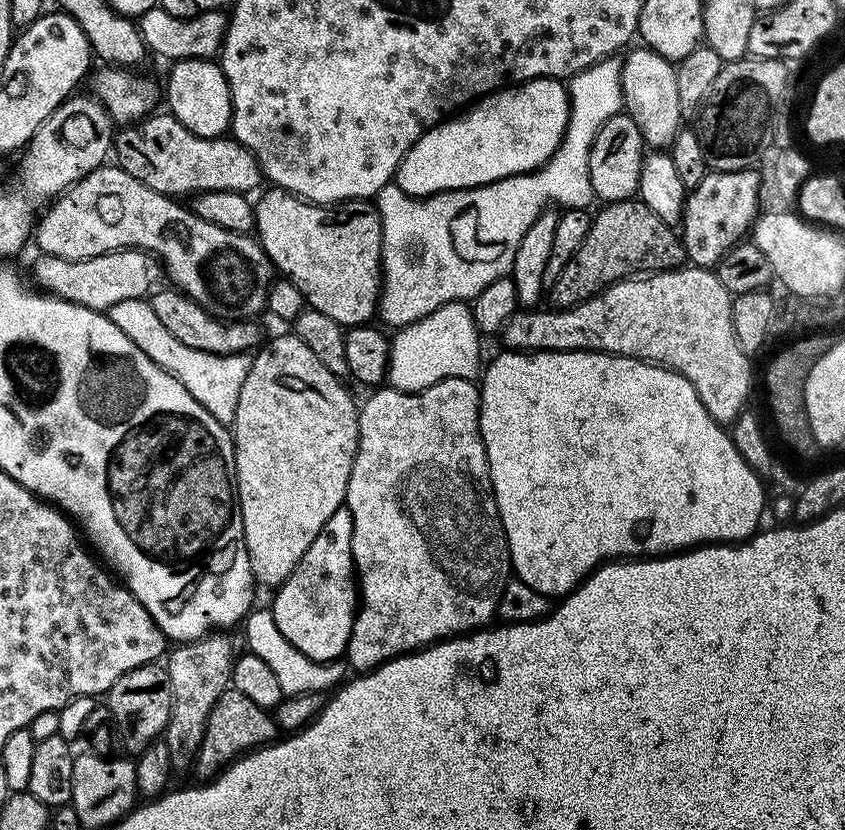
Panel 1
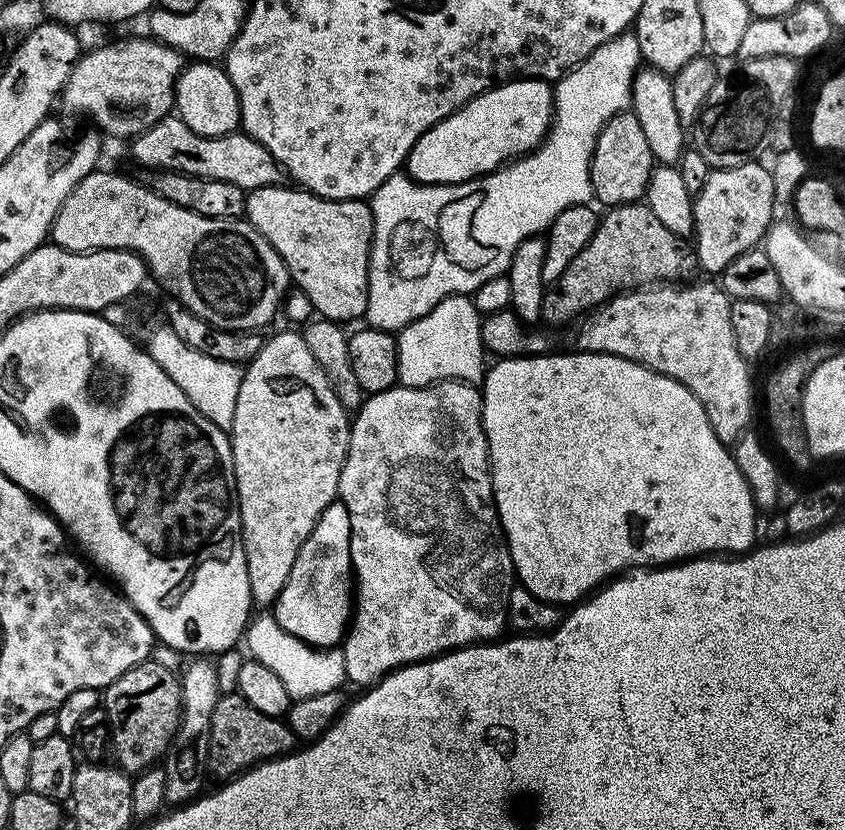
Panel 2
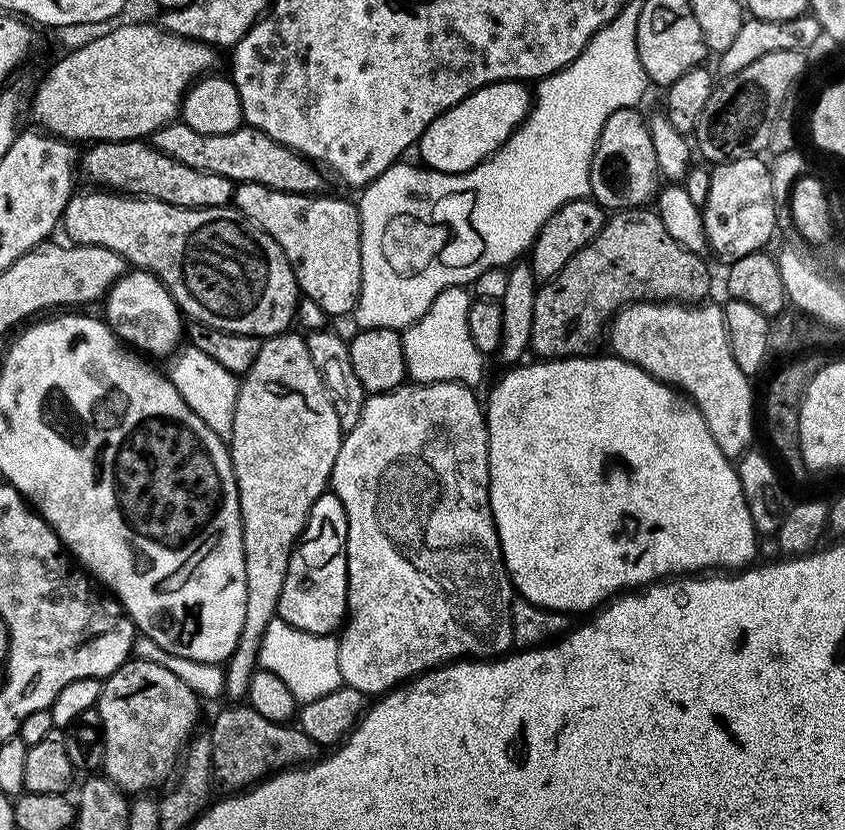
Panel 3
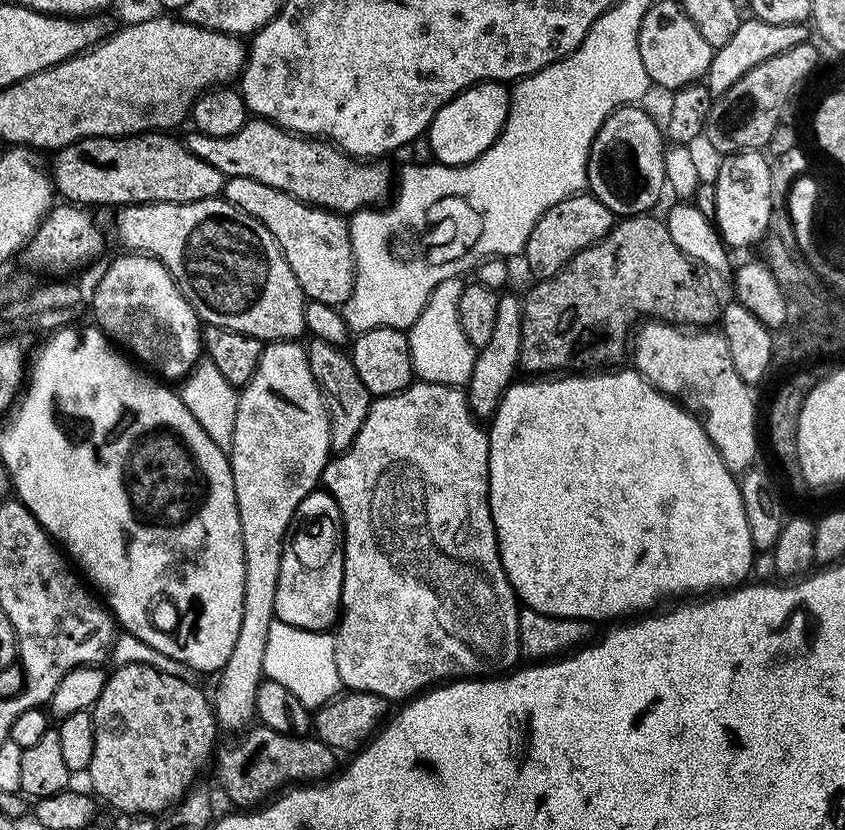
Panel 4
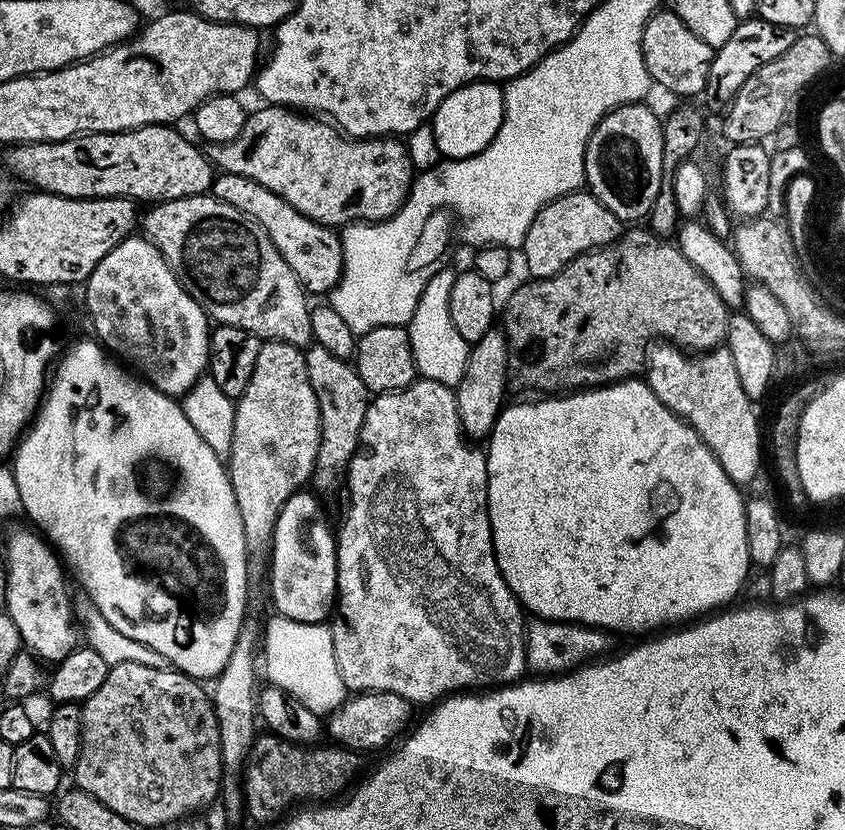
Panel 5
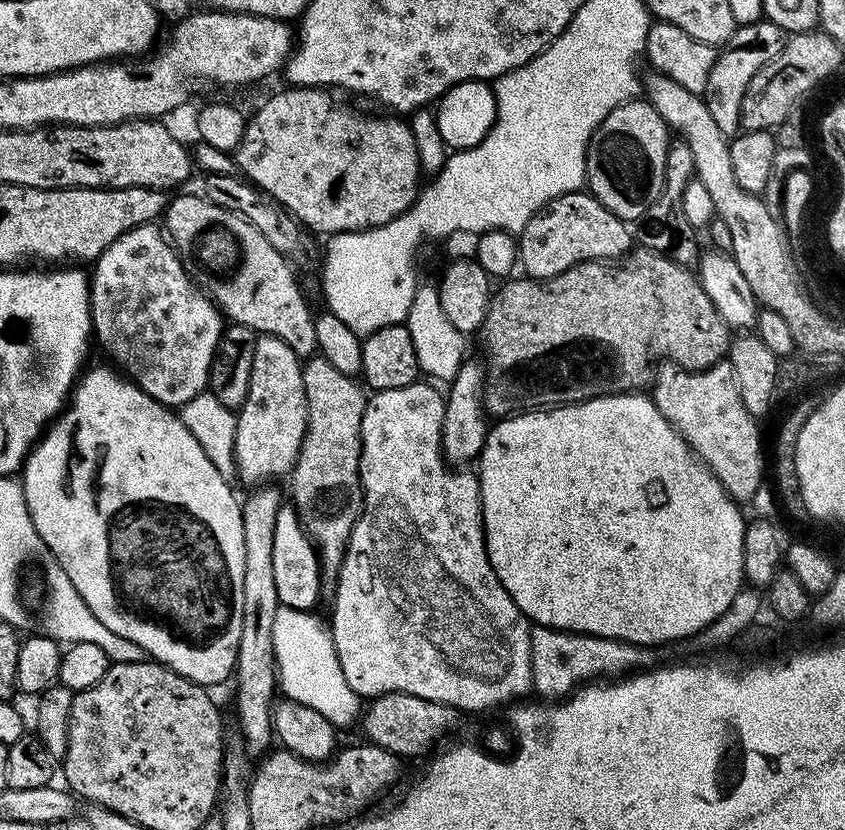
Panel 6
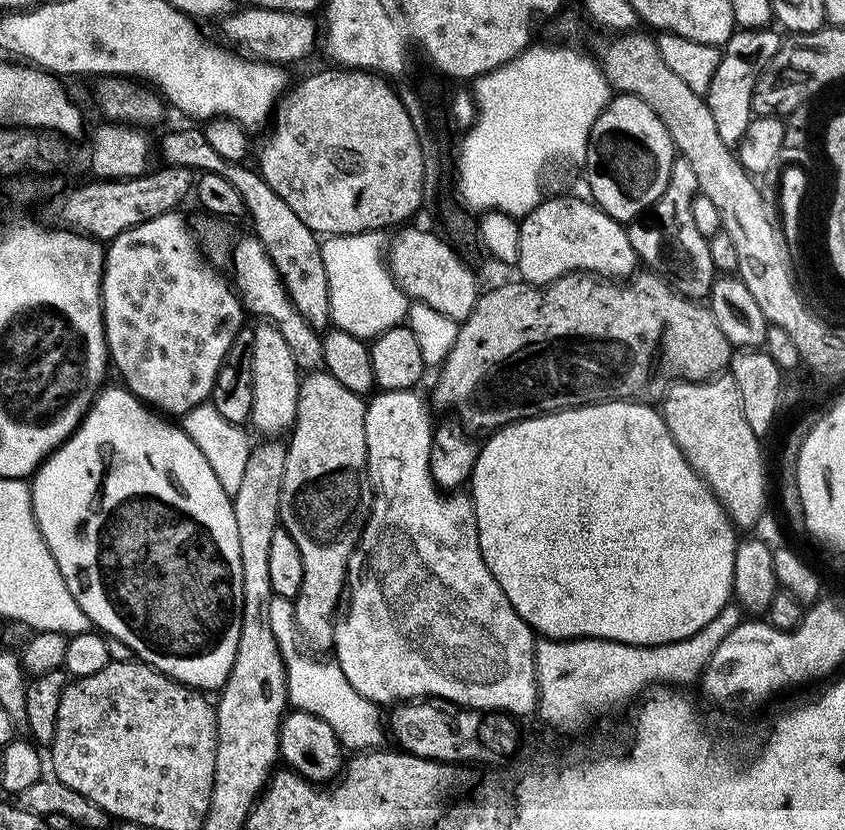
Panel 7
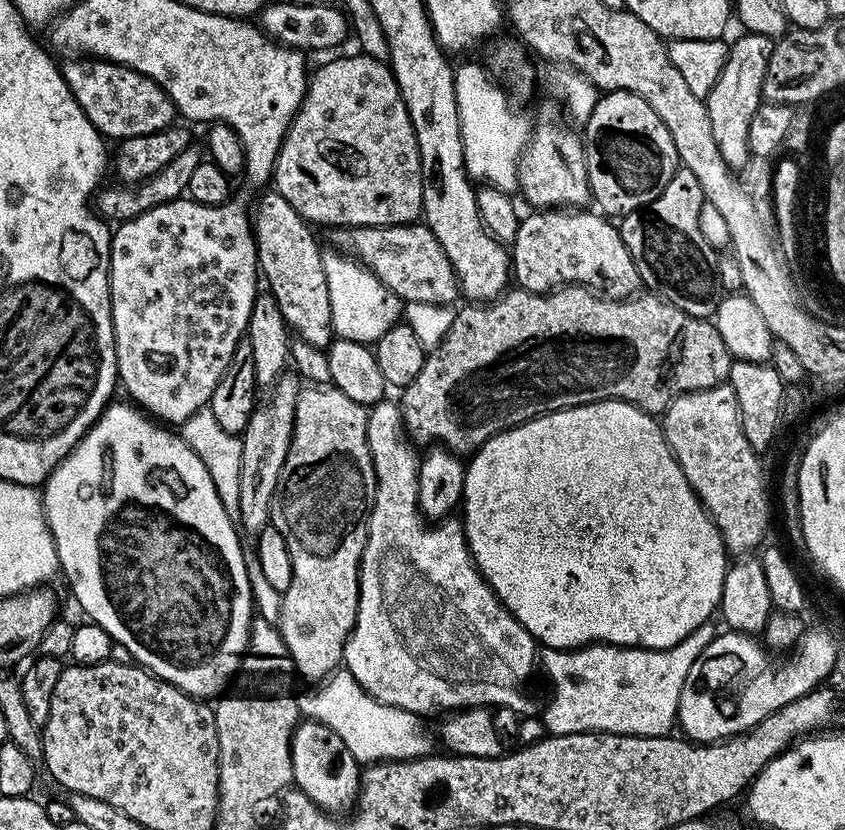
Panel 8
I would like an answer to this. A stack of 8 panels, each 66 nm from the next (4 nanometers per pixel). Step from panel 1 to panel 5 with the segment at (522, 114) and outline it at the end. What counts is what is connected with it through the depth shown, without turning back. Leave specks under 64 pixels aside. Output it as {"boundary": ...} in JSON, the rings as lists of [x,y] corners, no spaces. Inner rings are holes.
{"boundary":[[[477,80],[474,84],[467,84],[458,90],[454,90],[454,94],[450,94],[446,98],[442,98],[442,102],[438,106],[436,113],[432,115],[430,121],[430,129],[432,128],[432,140],[436,143],[436,148],[441,153],[441,157],[450,160],[461,160],[467,156],[478,154],[490,141],[494,138],[494,134],[498,134],[498,130],[502,126],[502,118],[504,117],[504,89],[499,83],[490,80]]]}

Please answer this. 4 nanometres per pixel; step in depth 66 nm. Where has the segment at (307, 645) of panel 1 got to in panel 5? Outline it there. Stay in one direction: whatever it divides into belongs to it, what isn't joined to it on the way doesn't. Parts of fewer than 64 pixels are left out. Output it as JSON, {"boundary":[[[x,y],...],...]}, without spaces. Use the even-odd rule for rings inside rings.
{"boundary":[[[308,490],[294,493],[284,503],[274,526],[270,567],[267,569],[268,592],[279,615],[294,622],[311,624],[323,624],[329,619],[336,599],[337,539],[337,533],[328,525],[319,502]]]}

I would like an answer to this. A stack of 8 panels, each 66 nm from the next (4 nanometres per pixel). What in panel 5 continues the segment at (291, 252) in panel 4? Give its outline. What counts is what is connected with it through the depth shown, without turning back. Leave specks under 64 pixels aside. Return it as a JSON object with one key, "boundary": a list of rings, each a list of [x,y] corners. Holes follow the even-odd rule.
{"boundary":[[[220,172],[212,181],[211,195],[226,202],[226,206],[234,206],[234,210],[251,216],[254,222],[258,222],[258,226],[266,230],[270,242],[274,242],[286,266],[294,270],[305,293],[328,294],[335,288],[342,267],[339,231],[306,218],[301,212],[294,210],[294,206],[290,206],[286,198],[274,194],[274,190],[266,190],[262,182],[254,182],[254,178],[246,178],[242,174]]]}

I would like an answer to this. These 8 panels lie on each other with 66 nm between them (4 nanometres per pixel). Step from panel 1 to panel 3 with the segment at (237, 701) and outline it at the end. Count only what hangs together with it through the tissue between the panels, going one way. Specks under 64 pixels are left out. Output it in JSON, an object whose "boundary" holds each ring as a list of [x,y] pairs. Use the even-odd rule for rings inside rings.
{"boundary":[[[236,702],[231,705],[233,708],[224,708],[216,716],[212,724],[210,735],[212,737],[212,778],[217,785],[220,784],[228,794],[245,791],[253,784],[267,780],[269,776],[284,771],[286,768],[299,768],[307,766],[317,759],[318,746],[295,723],[279,724],[270,722],[270,718],[262,718],[258,710],[248,707],[247,703]]]}

